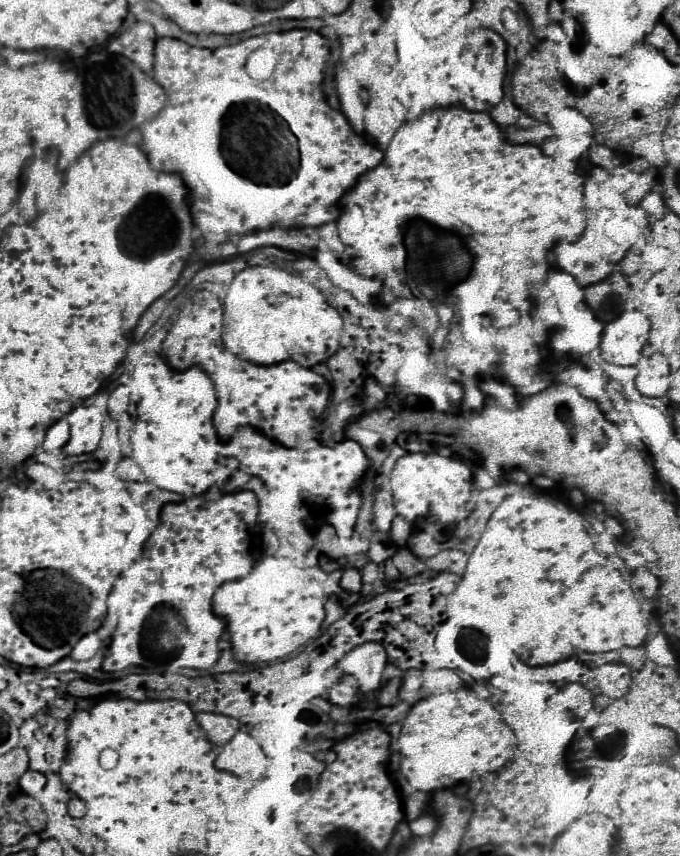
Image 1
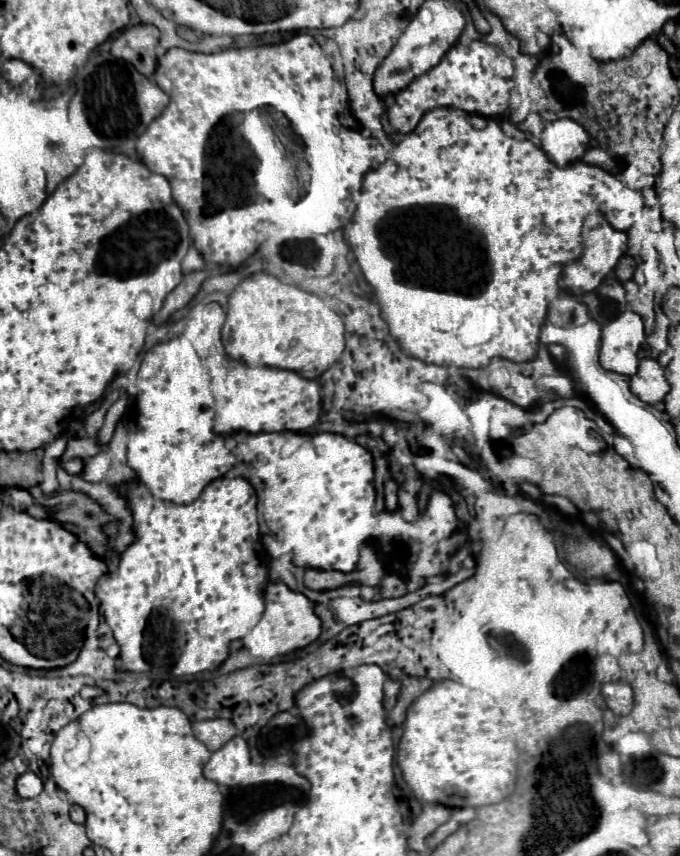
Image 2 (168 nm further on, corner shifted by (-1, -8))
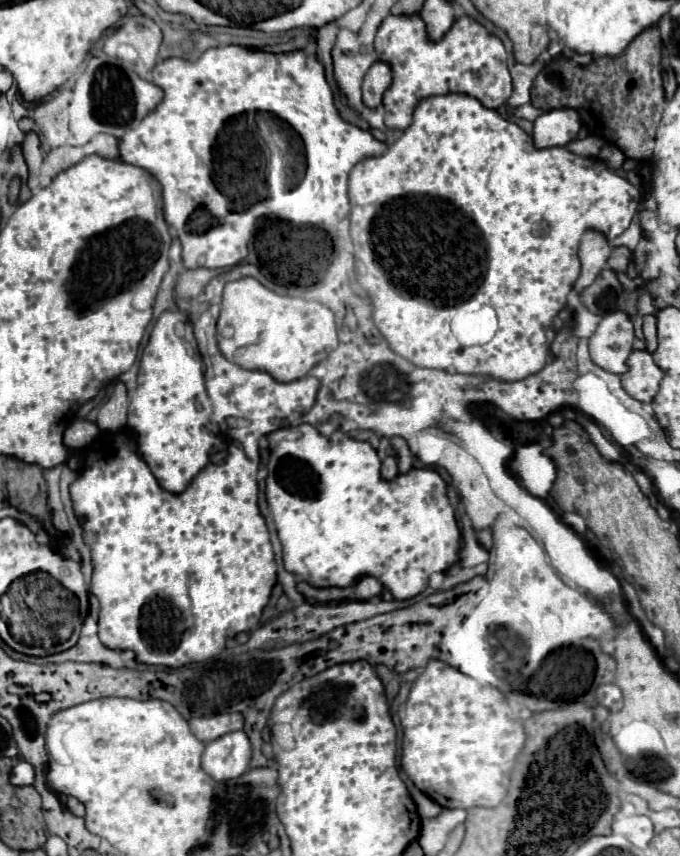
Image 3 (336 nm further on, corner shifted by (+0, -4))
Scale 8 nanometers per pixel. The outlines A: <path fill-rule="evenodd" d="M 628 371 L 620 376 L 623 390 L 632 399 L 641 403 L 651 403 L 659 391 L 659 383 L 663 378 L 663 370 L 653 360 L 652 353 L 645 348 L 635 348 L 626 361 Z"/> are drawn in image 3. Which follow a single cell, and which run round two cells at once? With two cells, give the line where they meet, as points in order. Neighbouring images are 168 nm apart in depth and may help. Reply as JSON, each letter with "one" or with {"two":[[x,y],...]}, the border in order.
{"A":"one"}

